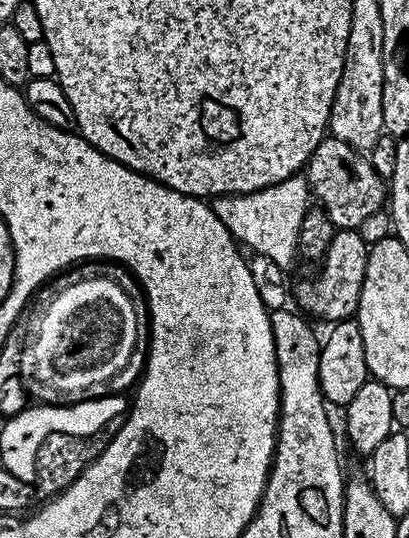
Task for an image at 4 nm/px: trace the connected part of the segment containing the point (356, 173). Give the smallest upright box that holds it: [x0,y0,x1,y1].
[303,136,387,230]

